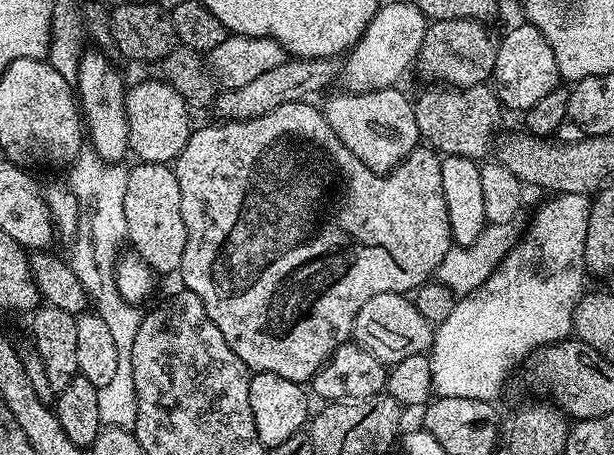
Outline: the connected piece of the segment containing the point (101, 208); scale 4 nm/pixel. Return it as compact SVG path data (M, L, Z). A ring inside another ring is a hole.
M87 147L75 158L70 166L71 182L69 188L79 204L79 226L75 232L75 250L69 256L71 269L81 279L81 283L87 288L88 298L93 302L94 308L101 319L105 319L109 331L113 331L113 339L117 339L117 371L113 380L105 383L105 387L99 389L97 395L97 411L100 422L112 429L131 429L137 419L137 395L133 383L133 339L137 335L137 327L141 327L143 313L134 304L124 301L123 297L115 289L115 270L113 266L117 261L115 245L124 244L127 236L125 227L125 183L127 182L128 170L119 163L108 163L102 161L95 150Z

